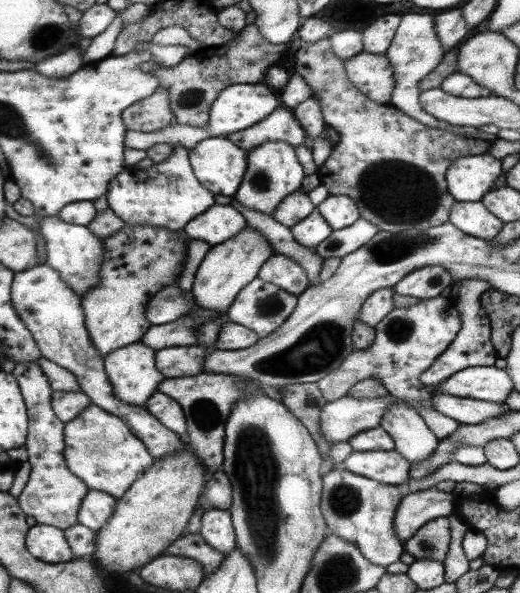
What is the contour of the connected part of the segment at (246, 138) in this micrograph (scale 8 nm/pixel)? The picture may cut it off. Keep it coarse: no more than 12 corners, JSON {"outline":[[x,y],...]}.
{"outline":[[282,107],[224,137],[247,151],[265,141],[293,148],[309,142],[294,113]]}

